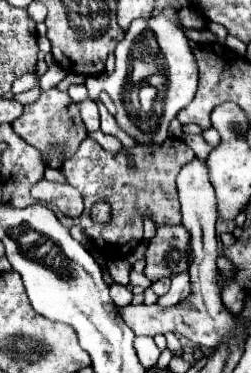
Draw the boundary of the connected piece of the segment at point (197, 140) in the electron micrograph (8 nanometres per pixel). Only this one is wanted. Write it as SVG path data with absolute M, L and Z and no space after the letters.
M182 135L182 139L192 147L192 151L198 155L198 159L206 161L208 153L212 151L212 145L206 143L206 139L202 135Z

